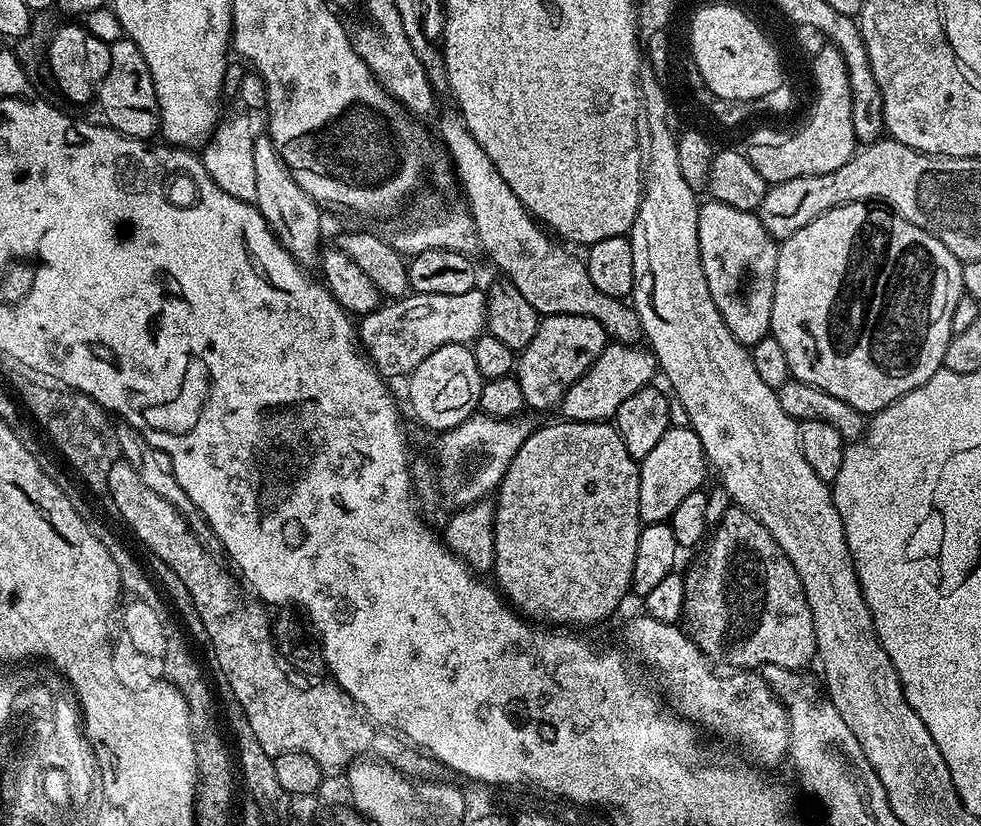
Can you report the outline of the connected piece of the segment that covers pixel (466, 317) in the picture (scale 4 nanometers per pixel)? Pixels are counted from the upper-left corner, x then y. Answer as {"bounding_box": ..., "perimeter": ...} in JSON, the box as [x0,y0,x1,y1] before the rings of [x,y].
{"bounding_box":[358,290,488,378],"perimeter":[[[473,290],[466,294],[412,292],[367,313],[361,324],[359,321],[358,340],[381,376],[404,378],[412,373],[418,362],[426,362],[426,358],[442,346],[471,345],[485,331],[487,319],[488,302],[483,291]]]}

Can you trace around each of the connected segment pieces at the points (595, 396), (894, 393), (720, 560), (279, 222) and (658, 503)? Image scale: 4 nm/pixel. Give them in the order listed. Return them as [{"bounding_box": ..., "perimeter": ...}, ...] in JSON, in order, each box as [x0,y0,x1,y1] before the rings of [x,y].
[{"bounding_box":[558,342,658,424],"perimeter":[[[609,342],[605,344],[602,354],[588,367],[586,374],[582,374],[582,378],[578,378],[578,382],[574,382],[574,386],[570,386],[570,390],[566,390],[566,394],[561,398],[558,405],[558,412],[564,415],[561,417],[565,421],[573,420],[579,424],[611,421],[616,415],[618,406],[622,406],[622,402],[630,398],[630,394],[649,387],[653,383],[652,375],[657,375],[658,372],[656,358],[647,347],[644,347],[645,349],[636,347],[635,343]]]},{"bounding_box":[770,202,964,414],"perimeter":[[[864,202],[854,204],[843,204],[837,208],[831,208],[826,214],[822,214],[818,218],[814,218],[814,222],[810,222],[806,226],[802,226],[802,230],[798,230],[789,240],[783,241],[779,245],[776,254],[776,285],[774,286],[774,306],[770,314],[770,322],[772,327],[770,335],[778,341],[782,346],[782,351],[786,354],[786,362],[790,362],[790,370],[792,371],[791,379],[801,380],[810,386],[818,386],[818,390],[826,390],[826,394],[834,394],[834,398],[842,398],[842,402],[846,402],[850,406],[854,406],[854,410],[865,414],[875,414],[882,411],[886,406],[893,404],[898,398],[905,396],[910,390],[914,390],[918,386],[922,386],[927,382],[934,373],[941,371],[944,355],[946,354],[946,346],[952,337],[952,319],[954,318],[954,306],[958,306],[958,298],[964,291],[964,283],[962,282],[962,261],[954,254],[950,254],[950,250],[946,250],[946,246],[942,246],[942,242],[938,242],[938,238],[934,238],[934,234],[930,234],[926,230],[922,230],[918,226],[914,226],[910,222],[906,222],[898,215],[893,215],[891,211],[880,210],[884,212],[868,213],[869,205]]]},{"bounding_box":[682,507,817,670],"perimeter":[[[729,507],[724,517],[711,529],[703,552],[700,565],[683,573],[682,624],[686,635],[700,647],[700,651],[717,665],[732,670],[760,670],[765,664],[807,669],[807,664],[817,659],[814,618],[790,558],[786,558],[782,546],[774,542],[766,526],[758,523],[743,508]]]},{"bounding_box":[254,134,322,266],"perimeter":[[[267,134],[255,137],[254,165],[255,179],[257,182],[257,196],[255,198],[256,208],[268,220],[272,227],[273,235],[280,239],[280,244],[296,263],[301,266],[309,266],[321,259],[322,243],[320,244],[320,211],[321,205],[312,200],[306,192],[295,181],[292,171],[284,165],[284,159],[278,155],[272,139]]]},{"bounding_box":[638,427,706,524],"perimeter":[[[668,427],[666,434],[646,454],[640,466],[640,497],[638,510],[644,524],[662,524],[669,520],[678,505],[689,494],[701,491],[704,485],[706,457],[698,434],[691,428]]]}]

